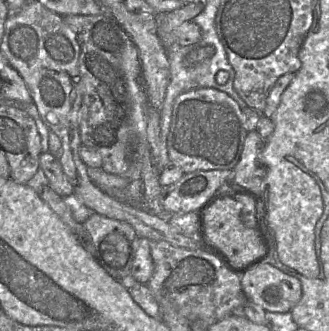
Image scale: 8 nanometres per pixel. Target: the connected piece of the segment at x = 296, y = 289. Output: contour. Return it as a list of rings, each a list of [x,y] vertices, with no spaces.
[[[265,262],[241,277],[241,286],[247,297],[266,311],[288,312],[302,296],[301,281]]]

